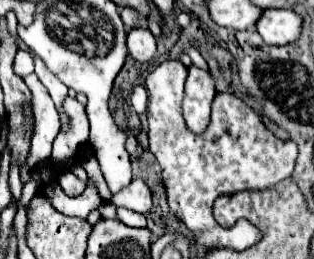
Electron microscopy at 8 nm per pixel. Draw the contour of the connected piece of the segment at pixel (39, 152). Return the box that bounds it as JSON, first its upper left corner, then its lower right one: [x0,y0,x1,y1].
[25,73,59,165]

